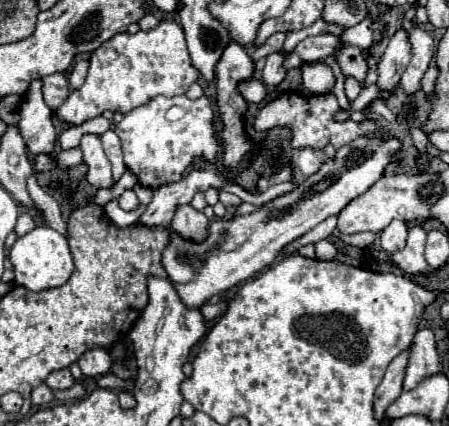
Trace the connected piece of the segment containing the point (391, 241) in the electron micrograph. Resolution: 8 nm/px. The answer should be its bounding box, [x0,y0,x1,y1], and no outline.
[379,220,407,254]

